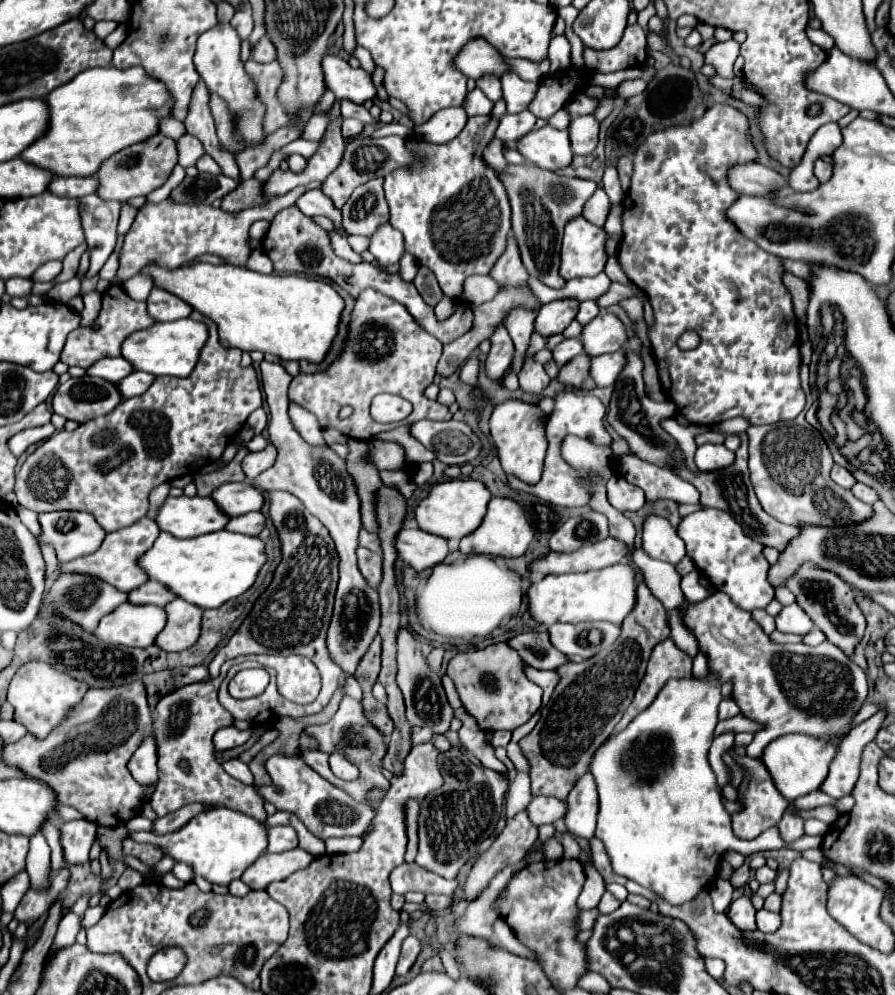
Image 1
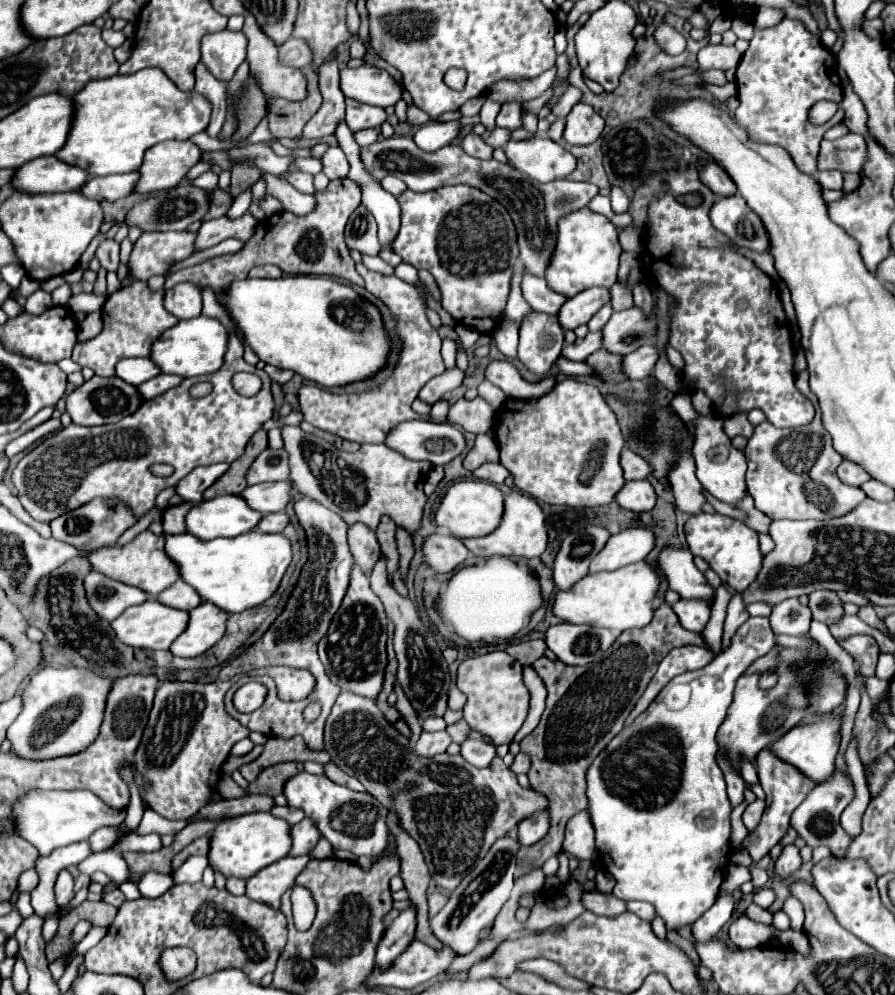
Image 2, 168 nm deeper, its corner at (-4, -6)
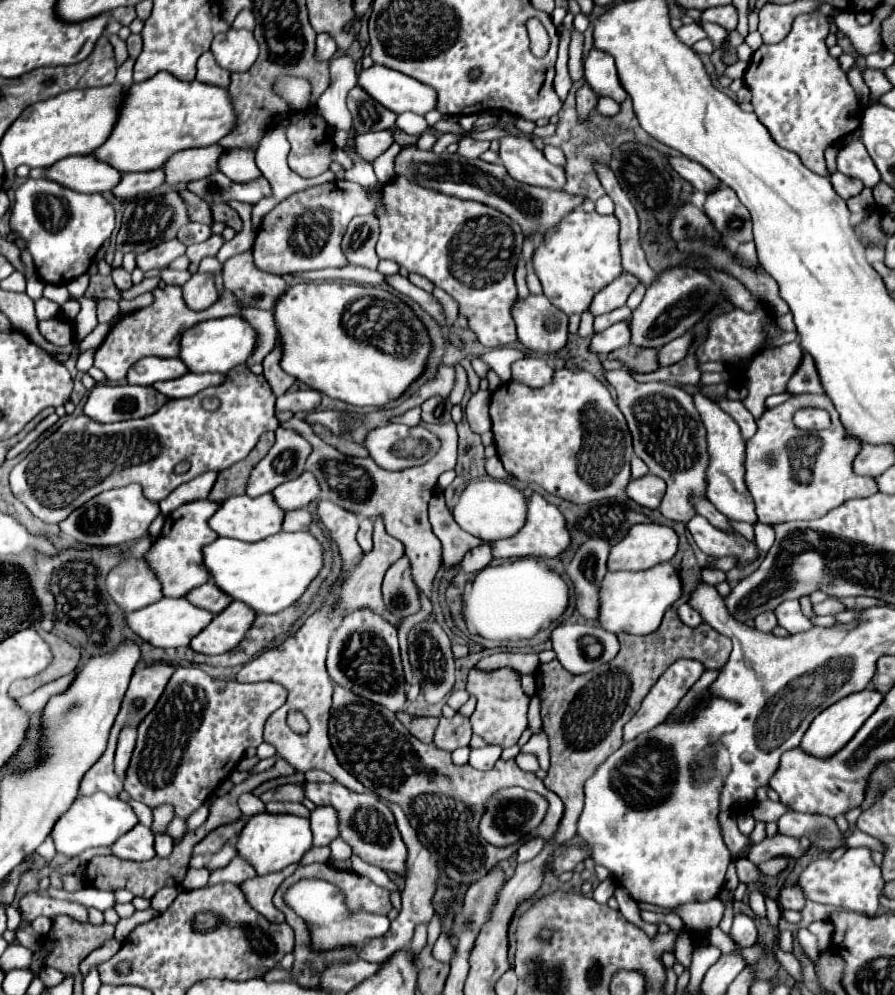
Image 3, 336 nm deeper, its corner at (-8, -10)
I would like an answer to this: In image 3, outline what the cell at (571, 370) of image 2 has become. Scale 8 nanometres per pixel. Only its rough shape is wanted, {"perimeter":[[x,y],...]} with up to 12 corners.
{"perimeter":[[604,369],[634,453],[688,523],[704,495],[706,431],[678,385]]}

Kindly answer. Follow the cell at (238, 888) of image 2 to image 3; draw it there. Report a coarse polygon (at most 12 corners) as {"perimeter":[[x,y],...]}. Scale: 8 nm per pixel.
{"perimeter":[[234,857],[228,867],[210,873],[207,886],[228,881],[240,887],[256,877],[244,859]]}

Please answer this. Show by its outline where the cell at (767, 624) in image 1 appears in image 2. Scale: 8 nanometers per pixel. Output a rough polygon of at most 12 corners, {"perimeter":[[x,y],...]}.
{"perimeter":[[734,594],[727,607],[722,651],[738,627],[749,617],[741,594]]}

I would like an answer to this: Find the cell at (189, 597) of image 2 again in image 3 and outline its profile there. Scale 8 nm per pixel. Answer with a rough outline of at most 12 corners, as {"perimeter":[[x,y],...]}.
{"perimeter":[[214,583],[192,589],[186,599],[220,613],[232,599]]}

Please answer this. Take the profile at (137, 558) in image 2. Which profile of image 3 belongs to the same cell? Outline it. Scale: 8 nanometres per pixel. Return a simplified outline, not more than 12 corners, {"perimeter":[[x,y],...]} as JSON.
{"perimeter":[[186,503],[144,553],[164,597],[208,581],[202,547],[220,503]]}

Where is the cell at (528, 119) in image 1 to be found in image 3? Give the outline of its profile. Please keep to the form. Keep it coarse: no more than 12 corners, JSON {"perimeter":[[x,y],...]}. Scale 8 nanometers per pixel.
{"perimeter":[[466,137],[458,143],[458,153],[476,159],[488,151],[490,141]]}

